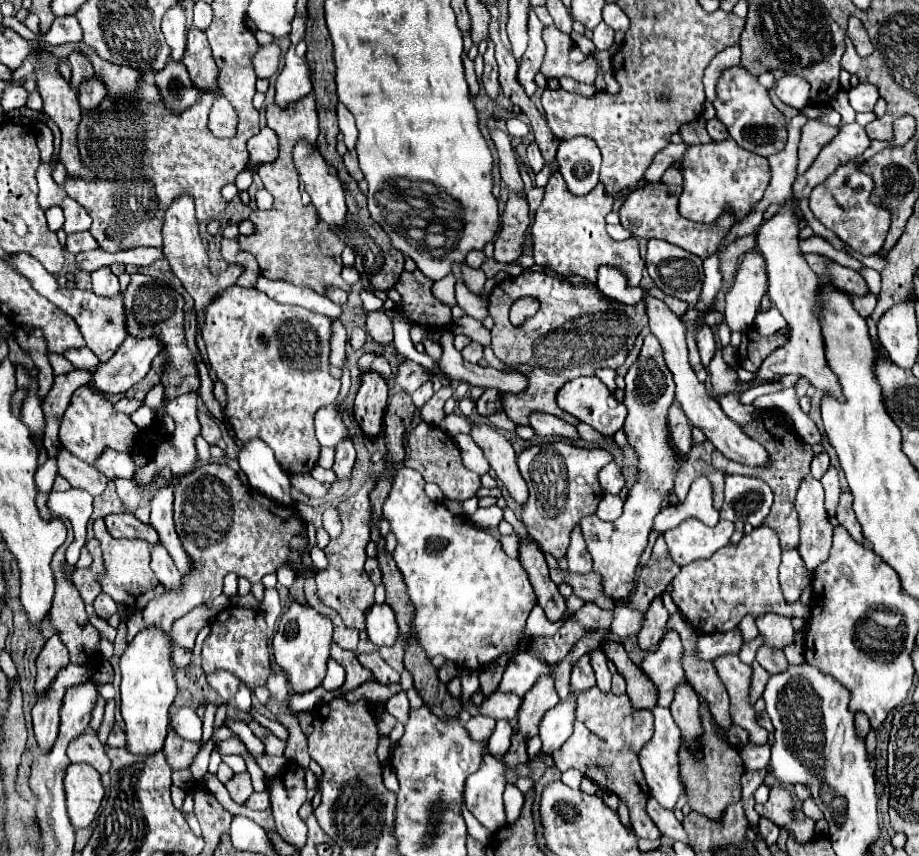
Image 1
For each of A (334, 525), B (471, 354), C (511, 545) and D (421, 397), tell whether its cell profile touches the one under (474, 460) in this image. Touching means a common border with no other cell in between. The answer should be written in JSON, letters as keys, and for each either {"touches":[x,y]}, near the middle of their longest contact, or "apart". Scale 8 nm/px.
{"A":"apart","B":"apart","C":"apart","D":"apart"}

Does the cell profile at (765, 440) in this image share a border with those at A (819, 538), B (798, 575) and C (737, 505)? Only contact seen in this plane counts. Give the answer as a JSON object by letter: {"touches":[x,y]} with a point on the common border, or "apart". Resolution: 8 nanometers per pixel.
{"A":{"touches":[796,511]},"B":{"touches":[788,548]},"C":{"touches":[761,480]}}

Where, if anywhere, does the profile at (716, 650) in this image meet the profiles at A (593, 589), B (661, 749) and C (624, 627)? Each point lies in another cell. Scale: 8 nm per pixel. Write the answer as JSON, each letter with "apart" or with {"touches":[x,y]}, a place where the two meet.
{"A":"apart","B":"apart","C":"apart"}

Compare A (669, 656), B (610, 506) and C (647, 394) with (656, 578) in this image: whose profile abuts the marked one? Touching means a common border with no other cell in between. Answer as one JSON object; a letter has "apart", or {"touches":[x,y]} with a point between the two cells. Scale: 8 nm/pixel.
{"A":"apart","B":"apart","C":{"touches":[634,585]}}

